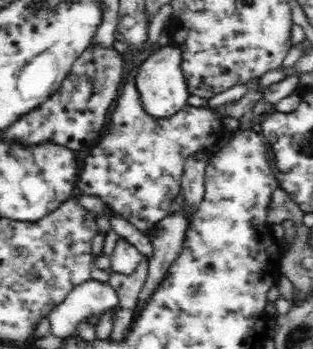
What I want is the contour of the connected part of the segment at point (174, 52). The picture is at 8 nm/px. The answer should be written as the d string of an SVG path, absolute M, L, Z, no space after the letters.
M172 45L159 46L148 59L144 59L132 77L133 86L136 88L140 100L140 107L144 113L153 120L167 120L174 117L187 104L190 96L180 66L180 50Z

